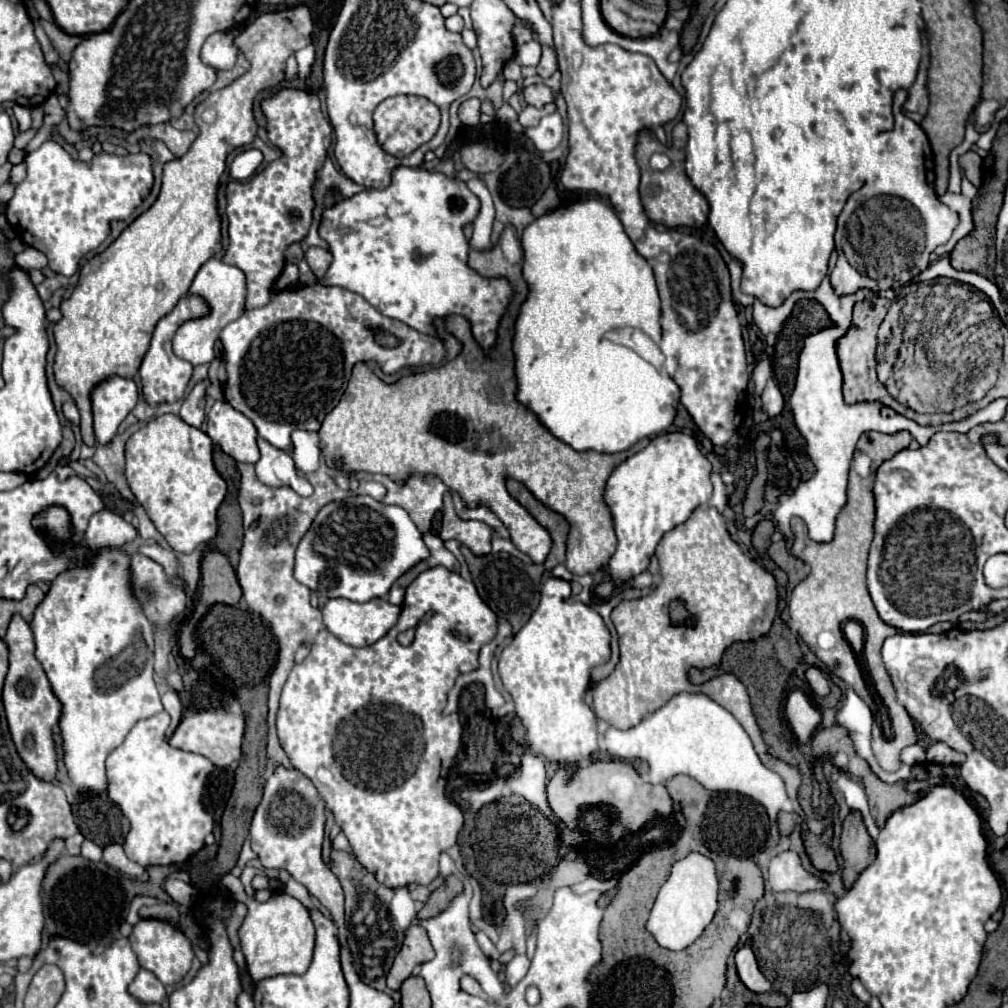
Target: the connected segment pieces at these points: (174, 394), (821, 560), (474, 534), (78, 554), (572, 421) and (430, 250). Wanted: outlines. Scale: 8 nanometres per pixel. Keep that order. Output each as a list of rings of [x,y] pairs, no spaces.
[[[184,296],[176,306],[174,310],[164,316],[156,330],[154,330],[154,336],[152,336],[152,342],[150,342],[150,348],[142,360],[142,366],[140,366],[140,380],[142,380],[142,394],[144,394],[144,400],[150,404],[150,406],[160,406],[160,404],[172,404],[176,400],[182,400],[184,398],[184,392],[186,392],[186,386],[190,382],[190,376],[192,376],[192,364],[186,362],[186,360],[180,360],[174,352],[172,352],[172,336],[176,332],[176,328],[190,320],[190,318],[200,318],[200,316],[206,316],[208,314],[208,306],[202,302],[202,298],[198,296]]]
[[[866,432],[862,434],[860,442],[858,442],[858,450],[864,452],[870,460],[870,474],[868,476],[858,476],[854,470],[850,470],[850,482],[848,482],[848,502],[846,506],[840,510],[838,518],[836,518],[836,534],[830,542],[814,542],[806,536],[806,526],[796,518],[792,530],[796,532],[798,540],[796,546],[798,558],[802,558],[804,562],[808,562],[812,566],[812,572],[808,578],[804,578],[794,590],[788,604],[789,626],[792,630],[798,632],[798,636],[808,644],[808,648],[826,664],[834,664],[834,658],[850,658],[852,650],[850,644],[844,640],[844,634],[840,632],[840,624],[844,620],[858,620],[866,632],[866,658],[868,658],[868,666],[870,666],[870,674],[874,678],[874,686],[878,690],[878,694],[882,696],[884,704],[890,710],[890,720],[892,720],[892,728],[894,728],[894,738],[887,739],[883,735],[881,725],[874,723],[872,727],[872,750],[878,764],[888,770],[894,772],[900,768],[900,750],[916,744],[918,736],[914,730],[914,722],[910,718],[910,714],[906,712],[906,708],[896,700],[896,692],[894,686],[890,682],[890,676],[884,668],[880,650],[882,650],[882,642],[884,638],[896,634],[898,630],[888,626],[886,622],[882,622],[882,618],[878,616],[870,596],[868,596],[867,588],[867,559],[868,548],[872,542],[872,522],[874,522],[874,470],[878,470],[878,466],[892,458],[896,452],[908,448],[912,436],[908,432],[896,432],[896,434],[882,434],[882,432]]]
[[[444,494],[444,520],[440,538],[450,540],[456,538],[464,546],[468,546],[474,554],[488,554],[490,552],[490,540],[494,536],[494,530],[480,520],[462,520],[458,518],[452,502],[452,494]]]
[[[46,506],[32,520],[34,528],[44,534],[56,556],[66,556],[70,568],[60,572],[38,604],[32,620],[36,640],[36,658],[40,660],[54,694],[62,702],[60,730],[64,738],[64,764],[74,786],[80,790],[102,792],[106,790],[106,756],[118,748],[134,722],[160,714],[162,702],[154,684],[154,634],[144,608],[130,586],[130,554],[124,548],[98,548],[90,550],[84,542],[72,542],[74,526],[72,516],[64,506]]]
[[[586,200],[586,202],[574,202],[568,206],[560,206],[552,212],[546,212],[538,218],[534,218],[522,232],[522,248],[524,248],[524,268],[522,274],[526,282],[530,284],[530,294],[526,302],[520,308],[518,320],[516,320],[516,334],[514,334],[514,358],[516,358],[516,378],[518,378],[518,400],[524,406],[530,406],[534,414],[538,414],[540,422],[562,442],[572,446],[574,450],[598,450],[598,452],[622,452],[628,450],[634,442],[662,434],[676,416],[676,406],[680,400],[680,390],[674,384],[674,380],[660,368],[654,368],[638,354],[628,354],[628,364],[620,364],[620,368],[608,368],[610,358],[622,358],[618,354],[600,354],[600,344],[604,340],[606,332],[614,332],[618,328],[638,328],[646,336],[650,336],[654,342],[660,340],[660,298],[654,284],[654,274],[650,264],[634,250],[630,238],[622,230],[622,222],[616,216],[612,206],[606,206],[600,200]]]
[[[404,166],[394,170],[390,186],[376,190],[382,190],[382,198],[386,202],[384,216],[374,218],[370,222],[360,218],[354,200],[350,200],[350,208],[348,199],[345,199],[340,204],[334,204],[332,208],[324,210],[318,234],[328,242],[334,260],[320,282],[326,286],[340,286],[352,290],[364,296],[378,312],[386,314],[388,318],[396,318],[424,334],[432,334],[432,318],[460,314],[470,322],[474,340],[488,354],[496,346],[498,326],[514,296],[514,288],[506,278],[482,278],[476,270],[472,270],[466,264],[468,244],[462,226],[466,222],[472,222],[474,214],[478,214],[478,198],[470,194],[462,180],[450,180],[442,174],[432,174],[420,168]]]

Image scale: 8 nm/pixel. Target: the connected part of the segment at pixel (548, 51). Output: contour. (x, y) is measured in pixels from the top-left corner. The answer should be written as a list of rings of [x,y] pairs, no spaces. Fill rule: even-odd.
[[[542,46],[542,58],[540,58],[540,62],[538,62],[536,70],[538,70],[538,76],[540,76],[542,80],[550,78],[550,76],[558,70],[556,54],[554,54],[554,50],[552,50],[550,46]]]

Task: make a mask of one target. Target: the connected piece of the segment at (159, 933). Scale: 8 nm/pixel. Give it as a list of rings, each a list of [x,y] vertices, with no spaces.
[[[152,918],[140,920],[132,928],[130,944],[132,944],[134,954],[138,956],[140,968],[154,972],[162,984],[178,984],[186,976],[186,972],[190,970],[190,964],[194,958],[190,940],[176,926],[162,922],[162,920],[152,920]]]

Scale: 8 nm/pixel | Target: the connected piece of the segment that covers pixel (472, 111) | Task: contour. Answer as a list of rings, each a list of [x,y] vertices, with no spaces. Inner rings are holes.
[[[472,98],[463,102],[458,110],[461,122],[466,126],[478,126],[480,124],[480,100]]]

